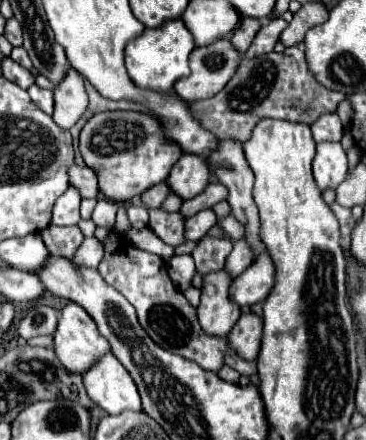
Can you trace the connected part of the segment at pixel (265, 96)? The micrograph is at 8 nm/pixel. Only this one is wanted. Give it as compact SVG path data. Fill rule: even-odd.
M299 43L285 49L283 53L273 51L255 59L241 59L237 73L225 85L225 89L221 89L221 93L205 101L191 103L193 115L201 121L203 127L215 133L219 141L231 139L245 143L251 139L253 127L263 117L313 125L317 121L317 113L319 117L323 113L335 113L345 95L325 89L311 77L303 49L303 43Z

